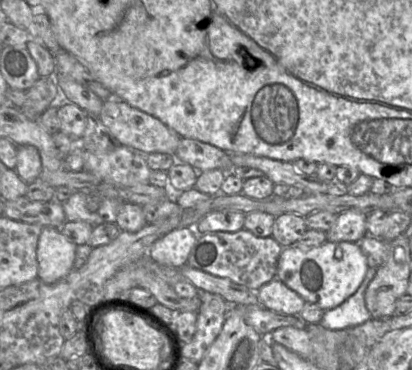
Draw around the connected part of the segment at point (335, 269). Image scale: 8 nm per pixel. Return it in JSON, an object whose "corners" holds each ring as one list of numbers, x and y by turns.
{"corners":[[326,241,309,249,301,249,296,246,283,248,278,259,276,278,300,295,306,303,316,304,326,311,341,305,357,291,365,278,368,268,366,257,359,243]]}

